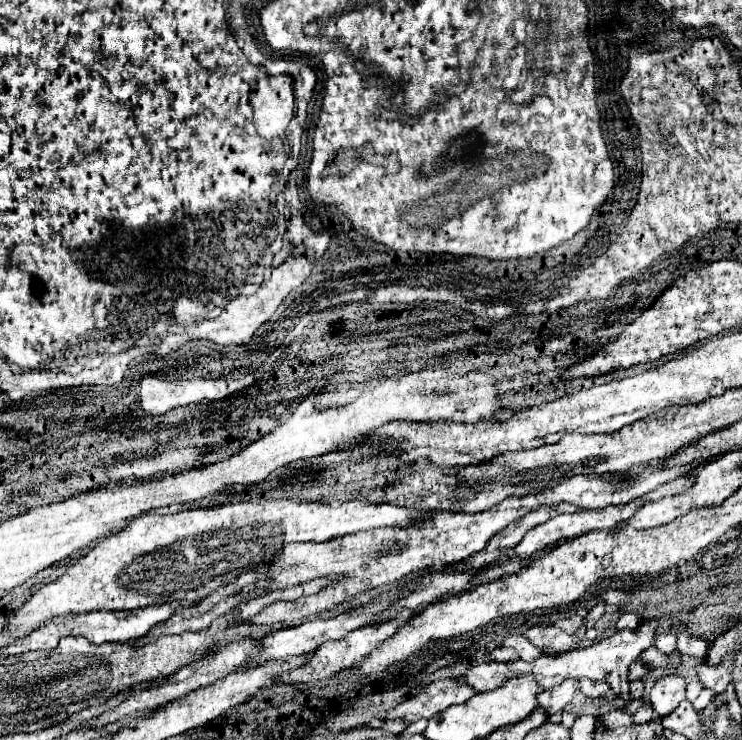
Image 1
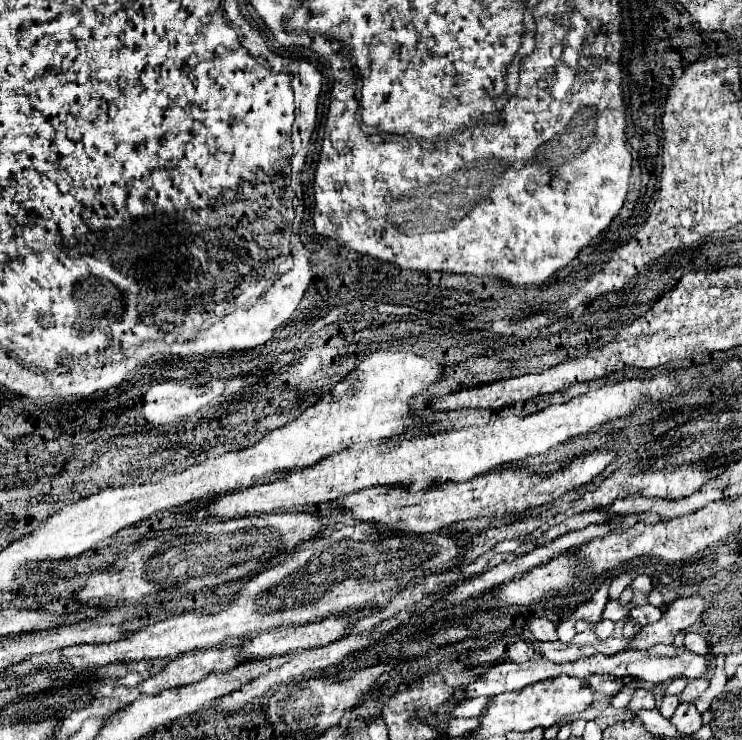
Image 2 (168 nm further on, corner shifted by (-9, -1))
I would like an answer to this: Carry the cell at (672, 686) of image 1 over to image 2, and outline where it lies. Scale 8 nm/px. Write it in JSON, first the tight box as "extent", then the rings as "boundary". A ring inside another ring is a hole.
{"extent":[678,678,708,702],"boundary":[[[700,678],[700,680],[688,680],[686,688],[682,690],[682,694],[678,696],[680,702],[694,702],[708,686],[708,680],[706,678]]]}

